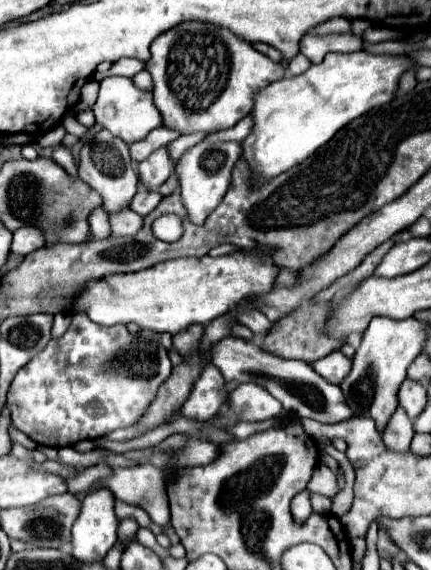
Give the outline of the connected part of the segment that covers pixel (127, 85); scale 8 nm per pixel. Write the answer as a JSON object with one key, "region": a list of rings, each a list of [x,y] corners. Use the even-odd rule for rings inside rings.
{"region":[[[106,77],[100,81],[100,93],[92,111],[96,115],[96,123],[108,129],[114,137],[124,139],[128,145],[144,139],[152,129],[162,125],[162,115],[152,103],[152,93],[134,87],[132,79],[128,77]]]}

